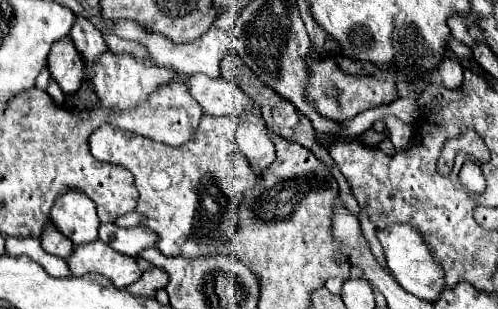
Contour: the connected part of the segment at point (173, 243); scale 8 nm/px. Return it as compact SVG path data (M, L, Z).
M203 113L195 137L179 147L163 145L111 125L93 131L89 139L91 153L99 161L123 165L133 173L139 191L137 211L147 215L145 227L159 235L157 249L161 253L199 257L231 251L229 237L237 223L235 205L243 201L243 193L257 181L247 165L247 157L235 145L237 123L233 115L211 117Z

